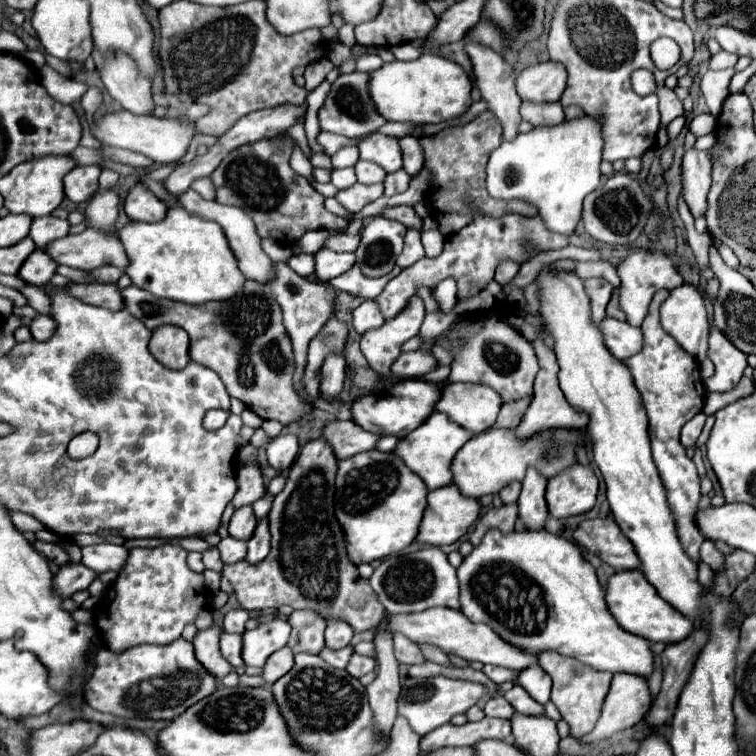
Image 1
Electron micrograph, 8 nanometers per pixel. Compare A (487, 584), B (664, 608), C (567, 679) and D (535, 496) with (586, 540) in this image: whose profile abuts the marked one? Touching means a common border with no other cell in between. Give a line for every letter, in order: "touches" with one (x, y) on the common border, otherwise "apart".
A: touches (577, 544)
B: touches (628, 569)
C: apart
D: apart

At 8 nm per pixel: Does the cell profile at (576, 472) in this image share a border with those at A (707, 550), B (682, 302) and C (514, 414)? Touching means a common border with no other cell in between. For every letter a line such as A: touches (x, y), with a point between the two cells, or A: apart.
A: apart
B: apart
C: apart

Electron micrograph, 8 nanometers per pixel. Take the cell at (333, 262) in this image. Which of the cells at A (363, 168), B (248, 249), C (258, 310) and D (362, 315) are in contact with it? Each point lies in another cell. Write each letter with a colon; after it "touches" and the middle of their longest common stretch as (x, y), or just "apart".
A: apart
B: apart
C: apart
D: apart

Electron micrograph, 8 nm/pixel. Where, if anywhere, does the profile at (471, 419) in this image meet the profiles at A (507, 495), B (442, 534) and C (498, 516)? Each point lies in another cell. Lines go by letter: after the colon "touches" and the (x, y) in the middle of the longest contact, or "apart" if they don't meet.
A: apart
B: apart
C: apart

